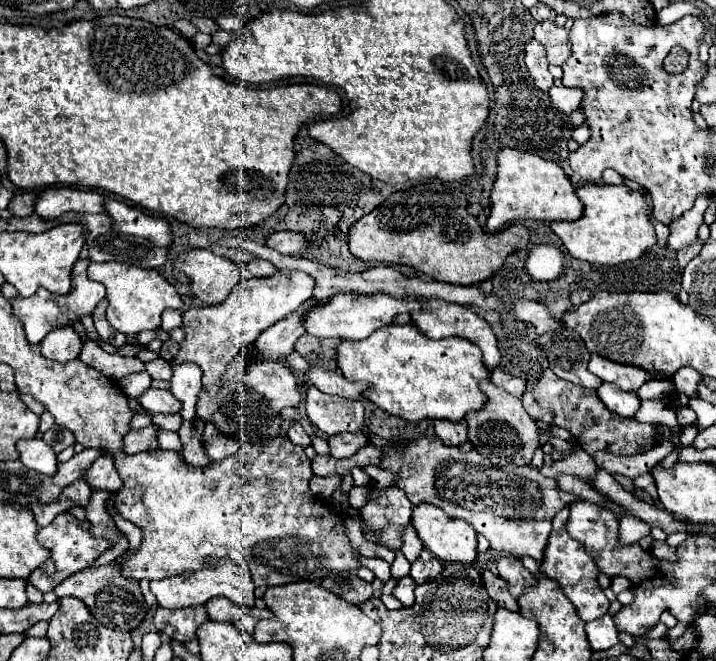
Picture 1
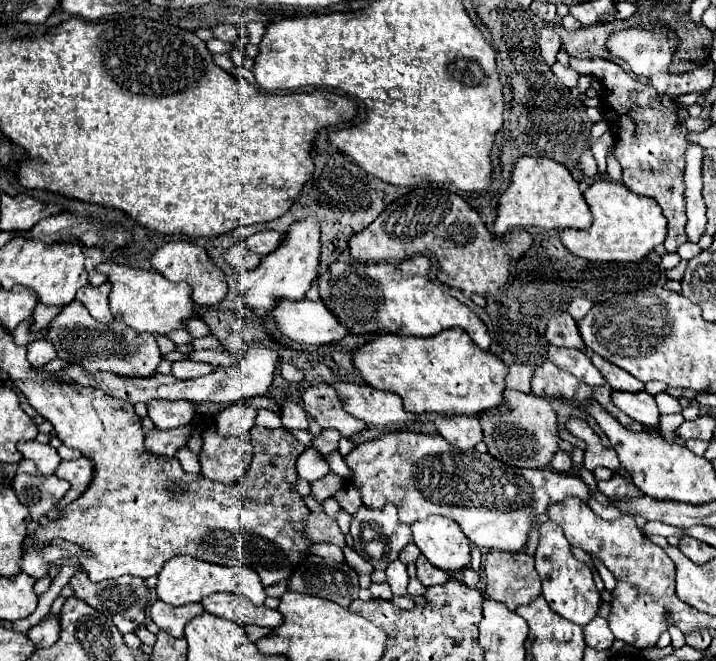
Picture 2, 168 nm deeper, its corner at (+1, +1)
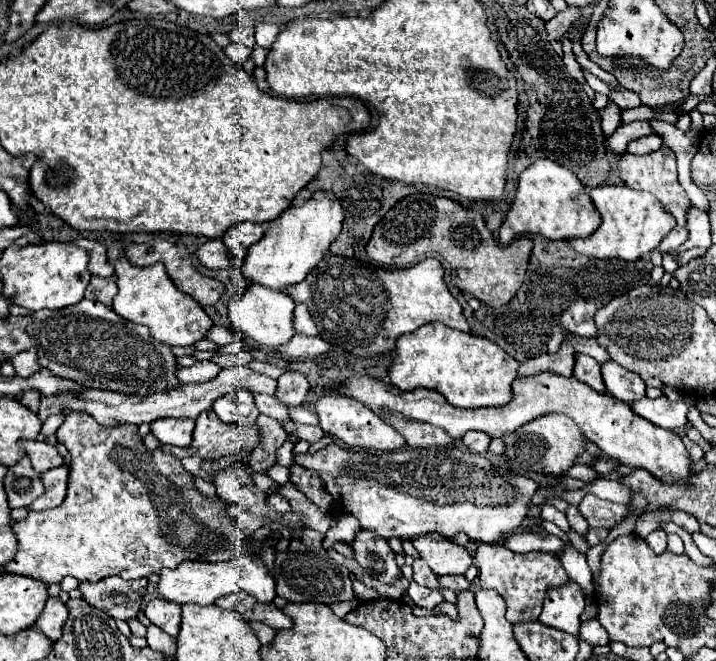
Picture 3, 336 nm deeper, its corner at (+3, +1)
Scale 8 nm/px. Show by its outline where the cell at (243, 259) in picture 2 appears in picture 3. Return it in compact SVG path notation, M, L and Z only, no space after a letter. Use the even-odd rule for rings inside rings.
M208 240L204 242L198 250L196 256L200 264L206 268L228 268L230 266L230 256L222 244L222 240Z

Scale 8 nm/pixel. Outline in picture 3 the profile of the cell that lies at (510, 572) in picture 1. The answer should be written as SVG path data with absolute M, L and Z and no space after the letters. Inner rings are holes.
M480 544L474 554L478 564L478 580L482 588L492 588L504 596L508 604L508 620L518 622L536 622L542 612L542 602L548 590L568 584L568 576L552 552L534 550L528 554L516 554L502 544Z

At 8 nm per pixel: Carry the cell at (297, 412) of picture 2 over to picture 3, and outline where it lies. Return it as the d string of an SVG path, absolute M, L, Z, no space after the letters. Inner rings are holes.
M284 372L280 378L278 378L278 400L286 406L300 406L306 398L310 390L310 384L308 384L308 378L302 374L302 372Z

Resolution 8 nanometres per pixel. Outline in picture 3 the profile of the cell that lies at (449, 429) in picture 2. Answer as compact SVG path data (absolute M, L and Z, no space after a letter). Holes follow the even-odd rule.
M466 432L464 436L462 436L462 444L470 450L470 452L474 452L474 454L484 454L484 452L488 452L488 446L490 446L490 434L486 434L486 432Z

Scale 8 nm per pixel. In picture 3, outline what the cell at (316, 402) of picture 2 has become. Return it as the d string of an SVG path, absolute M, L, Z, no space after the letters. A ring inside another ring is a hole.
M328 392L316 402L316 412L320 416L320 428L326 434L342 440L348 446L380 450L380 452L396 452L396 450L404 450L408 446L406 440L398 434L398 430L394 430L394 426L384 424L378 416L374 416L374 412L366 412L366 408L362 408L362 404L358 404L358 400L350 400L346 396Z

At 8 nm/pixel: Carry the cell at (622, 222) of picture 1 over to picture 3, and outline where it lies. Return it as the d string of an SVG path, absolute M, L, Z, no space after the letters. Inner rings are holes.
M598 186L590 190L590 198L602 216L600 228L586 238L576 238L570 246L584 256L592 258L622 258L628 262L658 248L664 236L674 230L676 220L666 212L666 208L646 192L632 190L628 186Z

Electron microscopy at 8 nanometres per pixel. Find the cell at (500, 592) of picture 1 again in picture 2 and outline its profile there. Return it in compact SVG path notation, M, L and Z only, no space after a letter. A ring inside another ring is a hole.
M466 568L466 570L464 570L464 574L462 574L462 582L468 584L470 588L474 588L474 590L486 592L486 590L484 590L484 584L482 584L482 580L480 580L480 576L478 576L478 572L472 570L472 568Z

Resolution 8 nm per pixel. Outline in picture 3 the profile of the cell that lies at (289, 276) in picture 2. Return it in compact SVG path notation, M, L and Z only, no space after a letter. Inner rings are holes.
M316 190L306 202L302 202L300 206L286 208L270 224L270 228L266 230L262 240L250 248L250 254L248 254L248 258L244 260L244 266L242 266L244 274L248 276L250 282L258 282L258 284L264 284L264 286L274 288L274 290L284 290L290 284L302 282L306 278L306 274L324 258L330 244L338 238L338 234L342 230L342 222L344 222L344 208L342 208L340 200L334 196L334 192L332 190Z

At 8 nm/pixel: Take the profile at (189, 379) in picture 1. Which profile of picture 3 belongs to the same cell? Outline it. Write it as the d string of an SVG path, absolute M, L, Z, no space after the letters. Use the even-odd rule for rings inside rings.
M204 360L204 362L196 362L194 366L190 366L190 368L180 368L178 370L178 380L182 382L182 384L190 384L190 382L206 382L206 380L212 380L212 378L216 378L218 376L218 372L220 372L222 368L218 366L218 364L214 364L214 362L208 362L208 360Z

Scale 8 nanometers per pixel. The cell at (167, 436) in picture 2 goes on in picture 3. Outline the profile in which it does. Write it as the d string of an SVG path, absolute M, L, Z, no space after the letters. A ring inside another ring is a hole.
M202 412L202 416L198 416L196 420L196 428L194 428L194 440L190 444L190 448L170 448L170 446L162 446L162 450L166 454L174 454L176 458L184 458L184 456L200 456L202 460L216 460L222 456L238 456L242 452L252 452L256 446L260 444L260 430L256 424L252 426L242 426L242 424L226 424L222 422L214 412Z

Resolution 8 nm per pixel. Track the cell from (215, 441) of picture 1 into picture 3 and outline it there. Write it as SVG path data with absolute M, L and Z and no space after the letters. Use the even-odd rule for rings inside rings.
M236 390L218 398L212 404L212 410L218 414L222 422L234 424L254 424L260 414L254 404L254 396L246 390Z

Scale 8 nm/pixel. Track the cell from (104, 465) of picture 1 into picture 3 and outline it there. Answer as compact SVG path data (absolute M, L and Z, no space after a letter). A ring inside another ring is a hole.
M66 466L48 470L40 478L44 484L44 494L40 498L36 498L28 506L28 510L50 510L56 504L62 504L62 500L66 496L66 480L68 480L68 468Z

